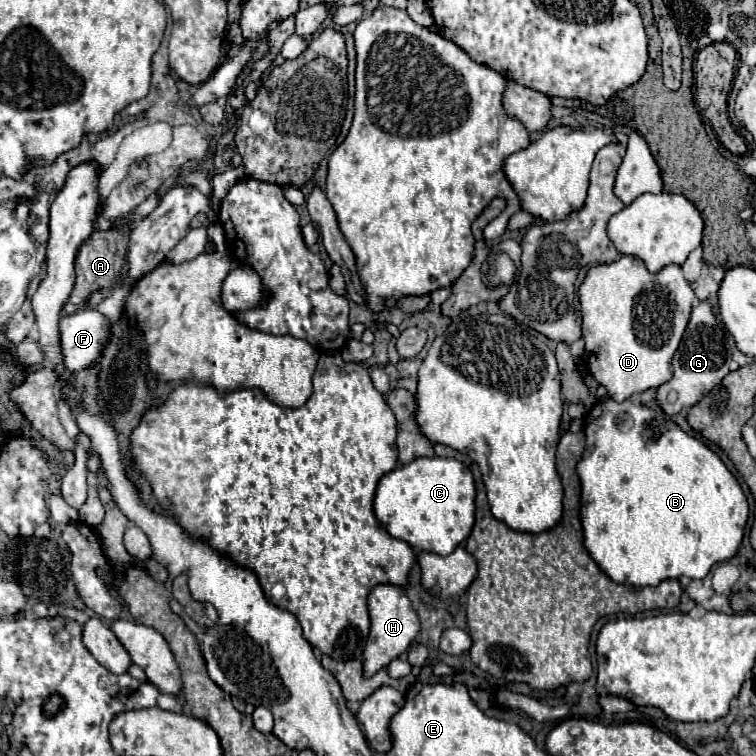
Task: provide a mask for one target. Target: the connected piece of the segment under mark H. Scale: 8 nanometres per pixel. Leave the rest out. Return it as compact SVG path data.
M382 583L370 589L368 611L370 611L372 627L370 627L370 635L368 635L366 649L364 649L364 675L372 677L376 671L384 669L392 659L408 651L410 643L420 631L420 621L418 621L416 611L410 605L406 591L400 585L392 585L392 583Z

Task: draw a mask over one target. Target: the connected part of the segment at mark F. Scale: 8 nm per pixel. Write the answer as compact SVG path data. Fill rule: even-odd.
M82 309L60 319L60 349L68 371L88 369L96 363L108 341L106 319L96 309Z

